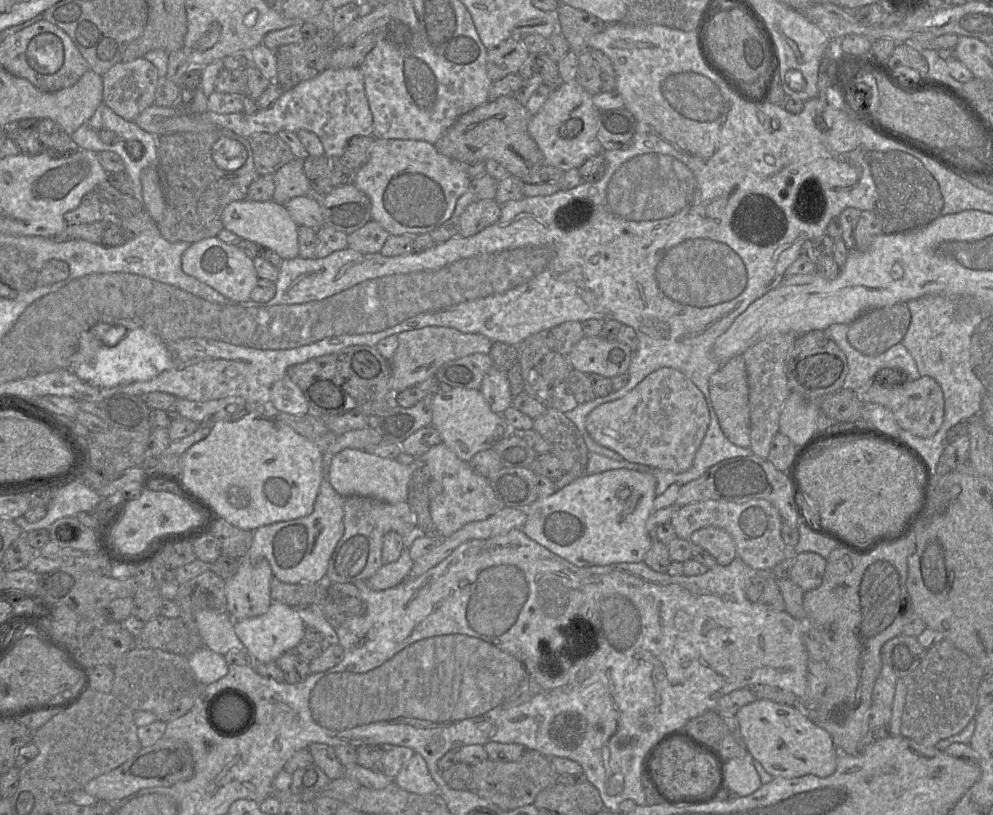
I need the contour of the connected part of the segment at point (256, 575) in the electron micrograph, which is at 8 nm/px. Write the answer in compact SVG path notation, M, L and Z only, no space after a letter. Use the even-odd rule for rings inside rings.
M247 557L239 560L240 566L237 573L225 581L226 611L234 621L263 615L272 604L270 586L274 575L269 562L266 559L250 561Z

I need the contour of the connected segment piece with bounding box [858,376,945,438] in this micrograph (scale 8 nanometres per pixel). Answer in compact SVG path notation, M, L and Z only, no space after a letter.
M921 376L903 385L888 388L880 387L878 382L872 383L860 395L864 403L876 403L889 409L897 424L905 431L922 438L933 436L944 420L944 394L940 385L930 376Z

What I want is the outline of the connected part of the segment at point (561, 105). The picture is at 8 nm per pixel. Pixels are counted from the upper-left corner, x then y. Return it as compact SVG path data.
M576 80L564 82L559 88L552 90L528 124L530 137L542 152L543 165L566 172L580 167L588 158L601 154L603 148L597 139L599 112L593 103L592 95Z

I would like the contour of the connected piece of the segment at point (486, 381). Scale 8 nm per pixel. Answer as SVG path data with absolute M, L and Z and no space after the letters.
M492 366L484 376L480 392L492 412L501 415L512 406L513 395L507 378L507 372Z

